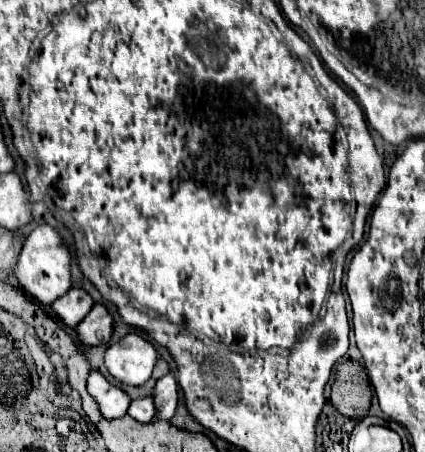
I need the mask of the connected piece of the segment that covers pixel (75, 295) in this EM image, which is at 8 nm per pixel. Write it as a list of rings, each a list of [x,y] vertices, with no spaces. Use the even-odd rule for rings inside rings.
[[[73,287],[51,305],[51,311],[65,325],[75,327],[91,311],[91,307],[93,307],[93,297],[83,287]]]

